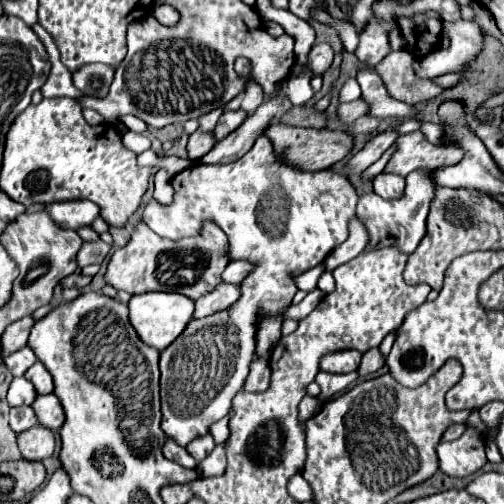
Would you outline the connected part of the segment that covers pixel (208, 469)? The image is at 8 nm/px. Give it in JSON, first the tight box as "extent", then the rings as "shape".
{"extent":[197,444,227,476],"shape":[[[227,444],[217,446],[217,448],[197,466],[199,474],[201,474],[201,476],[221,476],[221,474],[225,472],[225,466],[227,466],[225,450],[227,450]]]}

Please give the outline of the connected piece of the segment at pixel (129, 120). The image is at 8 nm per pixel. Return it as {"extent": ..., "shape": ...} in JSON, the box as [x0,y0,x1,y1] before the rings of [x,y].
{"extent":[119,114,147,134],"shape":[[[127,114],[127,116],[119,116],[119,120],[131,130],[131,132],[137,132],[137,134],[141,134],[141,132],[145,132],[147,130],[147,124],[143,122],[143,120],[139,120],[137,116],[131,116],[131,114]]]}

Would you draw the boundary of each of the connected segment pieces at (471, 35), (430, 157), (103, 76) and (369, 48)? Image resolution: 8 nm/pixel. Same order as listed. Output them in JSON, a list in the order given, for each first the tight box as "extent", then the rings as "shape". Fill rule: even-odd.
[{"extent":[413,20,485,78],"shape":[[[459,20],[457,24],[443,24],[445,32],[451,38],[449,48],[439,48],[435,54],[415,60],[413,68],[423,78],[435,78],[449,72],[461,72],[467,64],[471,64],[479,52],[483,50],[485,30],[477,22]]]},{"extent":[385,132,463,176],"shape":[[[411,132],[397,138],[397,152],[393,154],[391,162],[385,166],[387,172],[395,172],[407,176],[411,170],[417,168],[439,168],[459,164],[463,152],[457,148],[441,148],[433,146],[425,140],[423,132]]]},{"extent":[73,64,115,98],"shape":[[[85,64],[79,72],[73,72],[73,84],[85,96],[103,98],[109,92],[113,76],[115,68],[107,68],[107,64]]]},{"extent":[355,18,391,68],"shape":[[[371,18],[369,24],[365,26],[365,30],[359,32],[359,48],[357,48],[355,56],[363,64],[375,68],[389,52],[391,52],[391,44],[389,44],[387,30],[383,26],[379,26],[375,18]]]}]

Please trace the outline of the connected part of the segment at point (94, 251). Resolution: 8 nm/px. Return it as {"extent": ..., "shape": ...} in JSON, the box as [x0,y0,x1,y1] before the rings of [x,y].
{"extent":[77,240,111,268],"shape":[[[97,240],[97,242],[85,242],[83,248],[79,250],[77,254],[77,262],[79,262],[79,268],[83,266],[89,266],[89,264],[101,264],[105,260],[105,256],[109,254],[111,246],[105,244],[103,240]]]}

